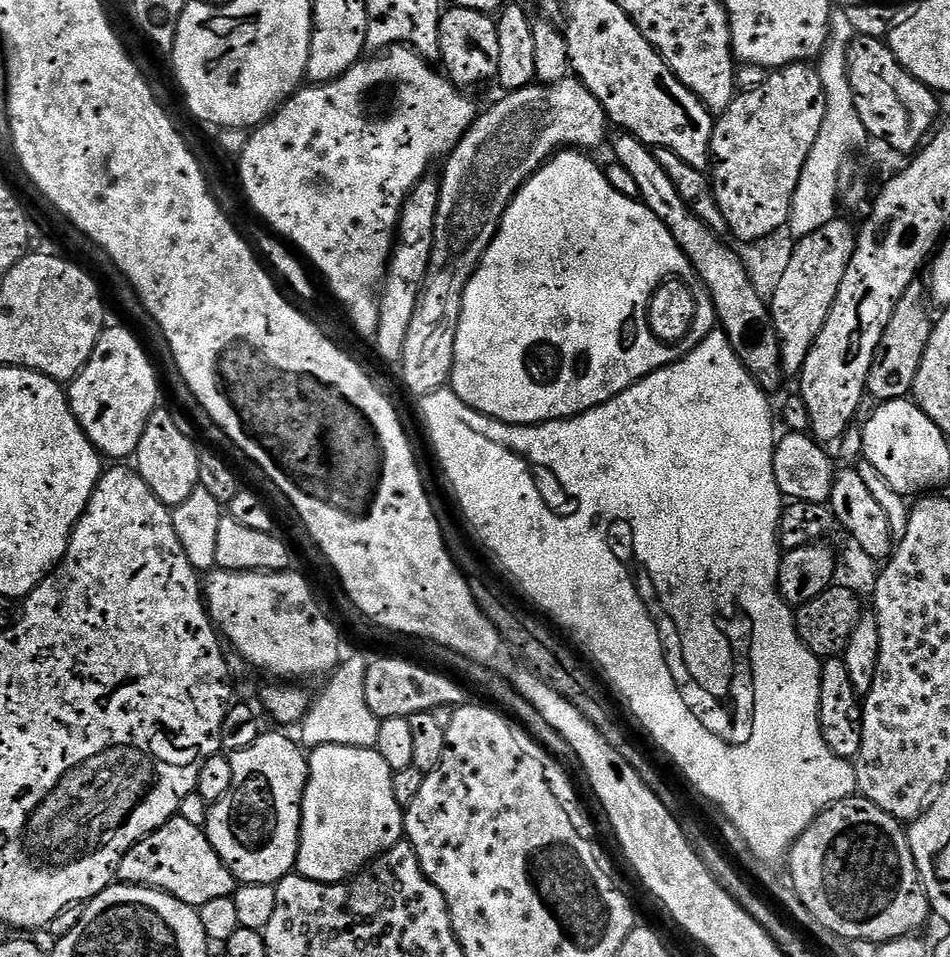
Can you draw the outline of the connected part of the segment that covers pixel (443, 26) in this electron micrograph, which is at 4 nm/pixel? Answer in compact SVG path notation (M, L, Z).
M449 7L440 17L440 55L443 71L461 90L495 81L498 70L498 30L489 13Z

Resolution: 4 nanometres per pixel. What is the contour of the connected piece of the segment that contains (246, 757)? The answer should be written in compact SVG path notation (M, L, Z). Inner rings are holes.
M265 731L252 745L246 749L231 753L233 766L233 781L225 796L208 810L208 823L206 831L214 850L222 858L222 862L235 874L240 884L275 884L295 869L296 855L300 849L300 806L304 803L304 788L308 785L308 756L305 749L295 739L283 736L280 732Z

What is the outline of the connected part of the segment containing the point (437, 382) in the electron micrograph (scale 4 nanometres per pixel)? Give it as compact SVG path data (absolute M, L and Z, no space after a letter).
M565 78L553 84L533 82L529 88L501 95L501 100L489 112L481 111L468 133L460 139L458 146L443 163L444 176L439 177L440 197L438 214L434 226L434 246L428 259L428 273L420 290L420 301L416 304L406 330L405 346L399 367L404 367L404 384L416 398L437 392L451 381L454 366L454 342L458 334L458 322L462 314L462 298L468 279L476 273L476 267L484 251L498 234L502 218L512 204L512 199L534 173L551 160L561 149L592 150L609 135L610 121L604 107L586 90L581 80Z

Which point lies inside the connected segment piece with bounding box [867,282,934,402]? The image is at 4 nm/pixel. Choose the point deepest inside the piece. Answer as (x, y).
(896, 361)

